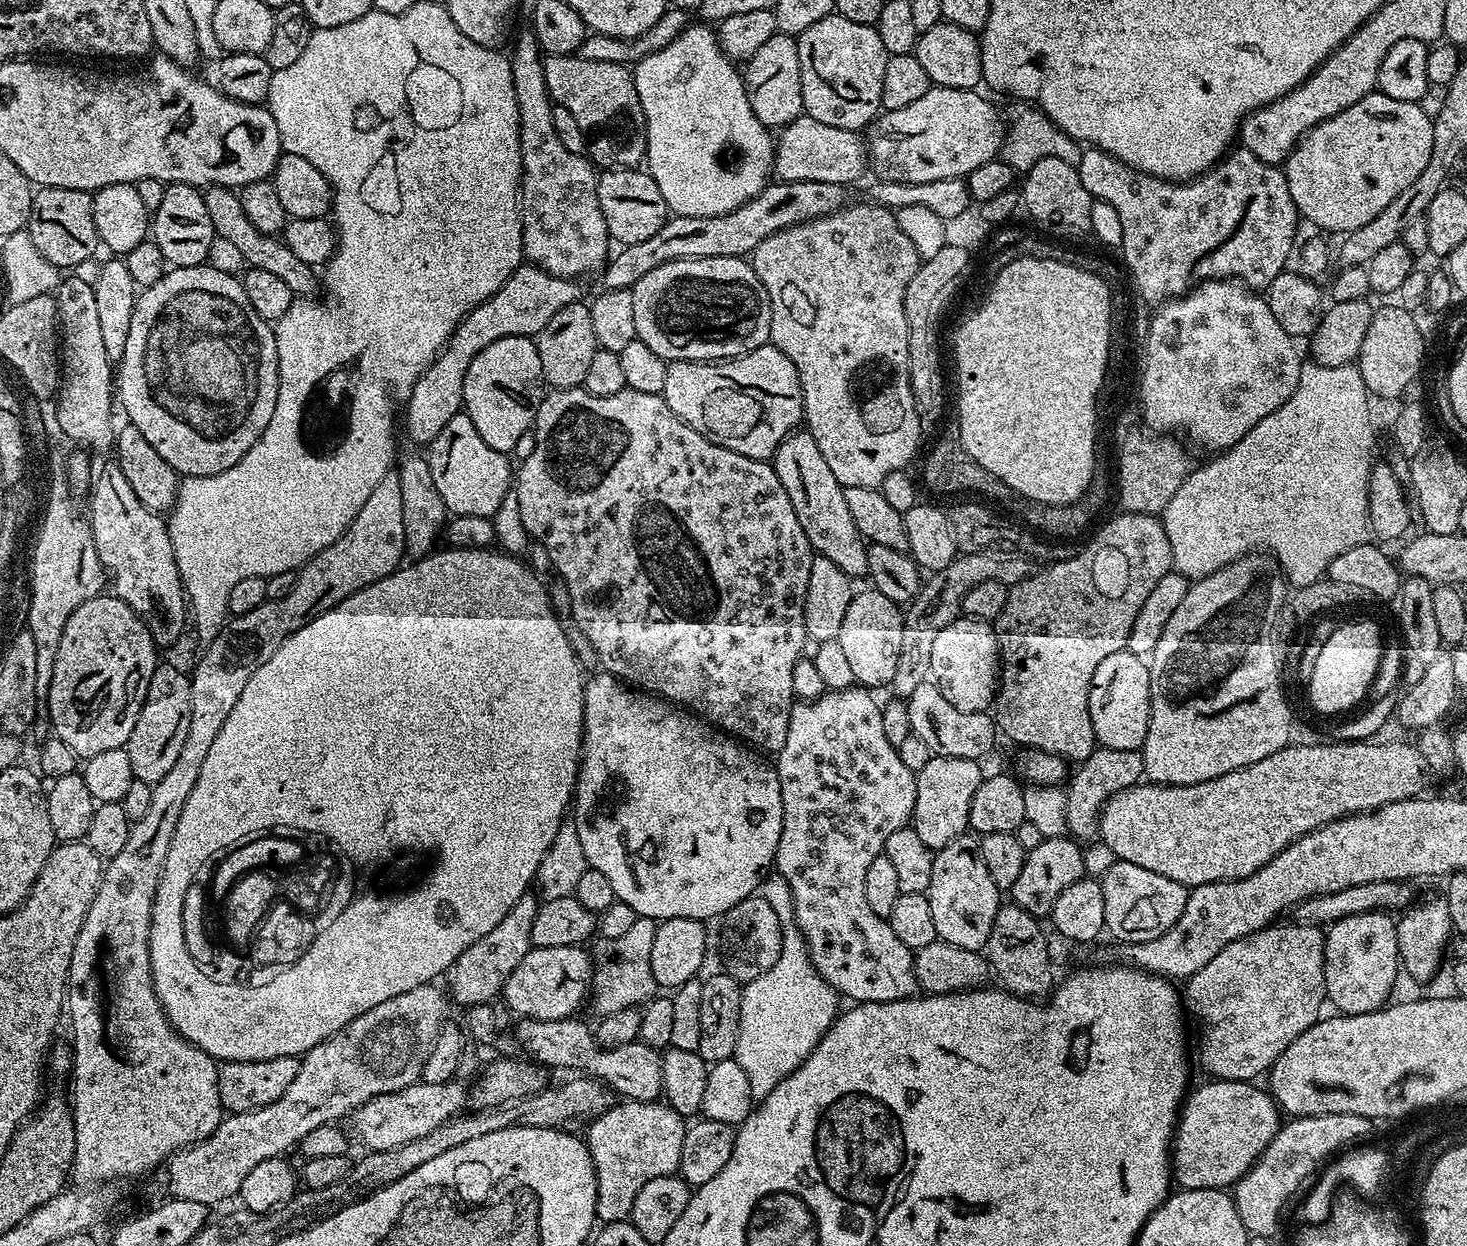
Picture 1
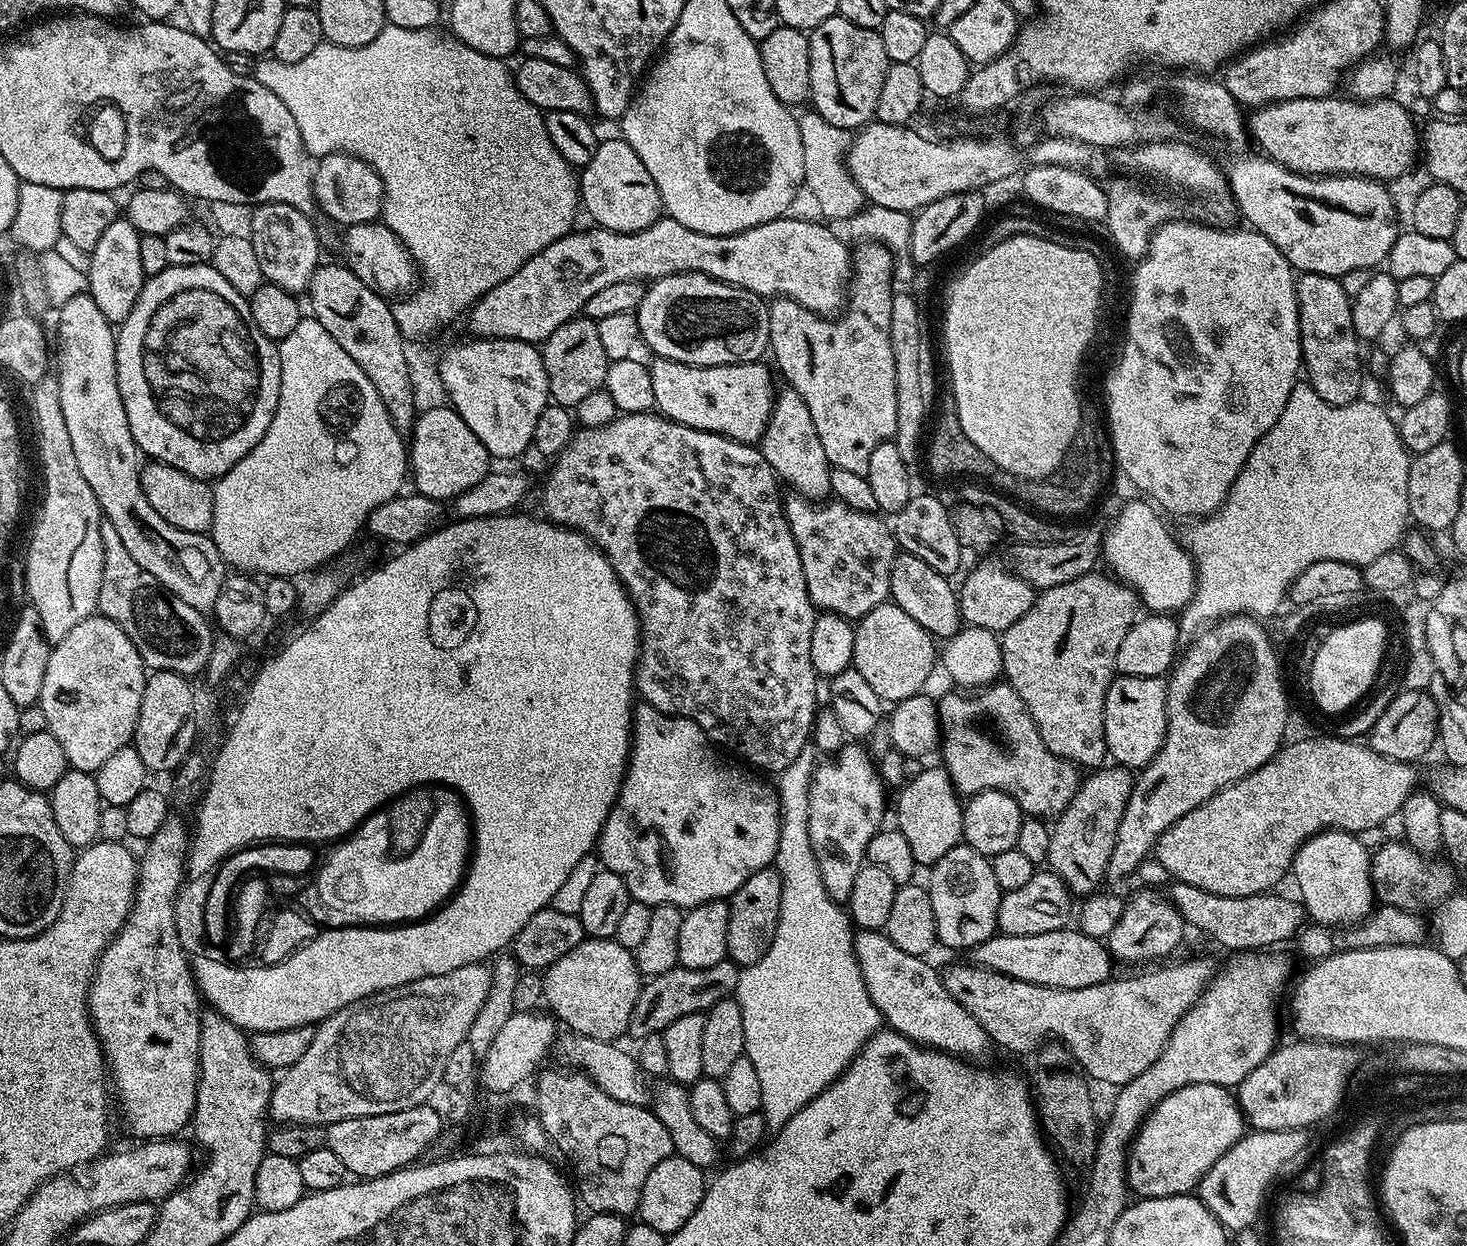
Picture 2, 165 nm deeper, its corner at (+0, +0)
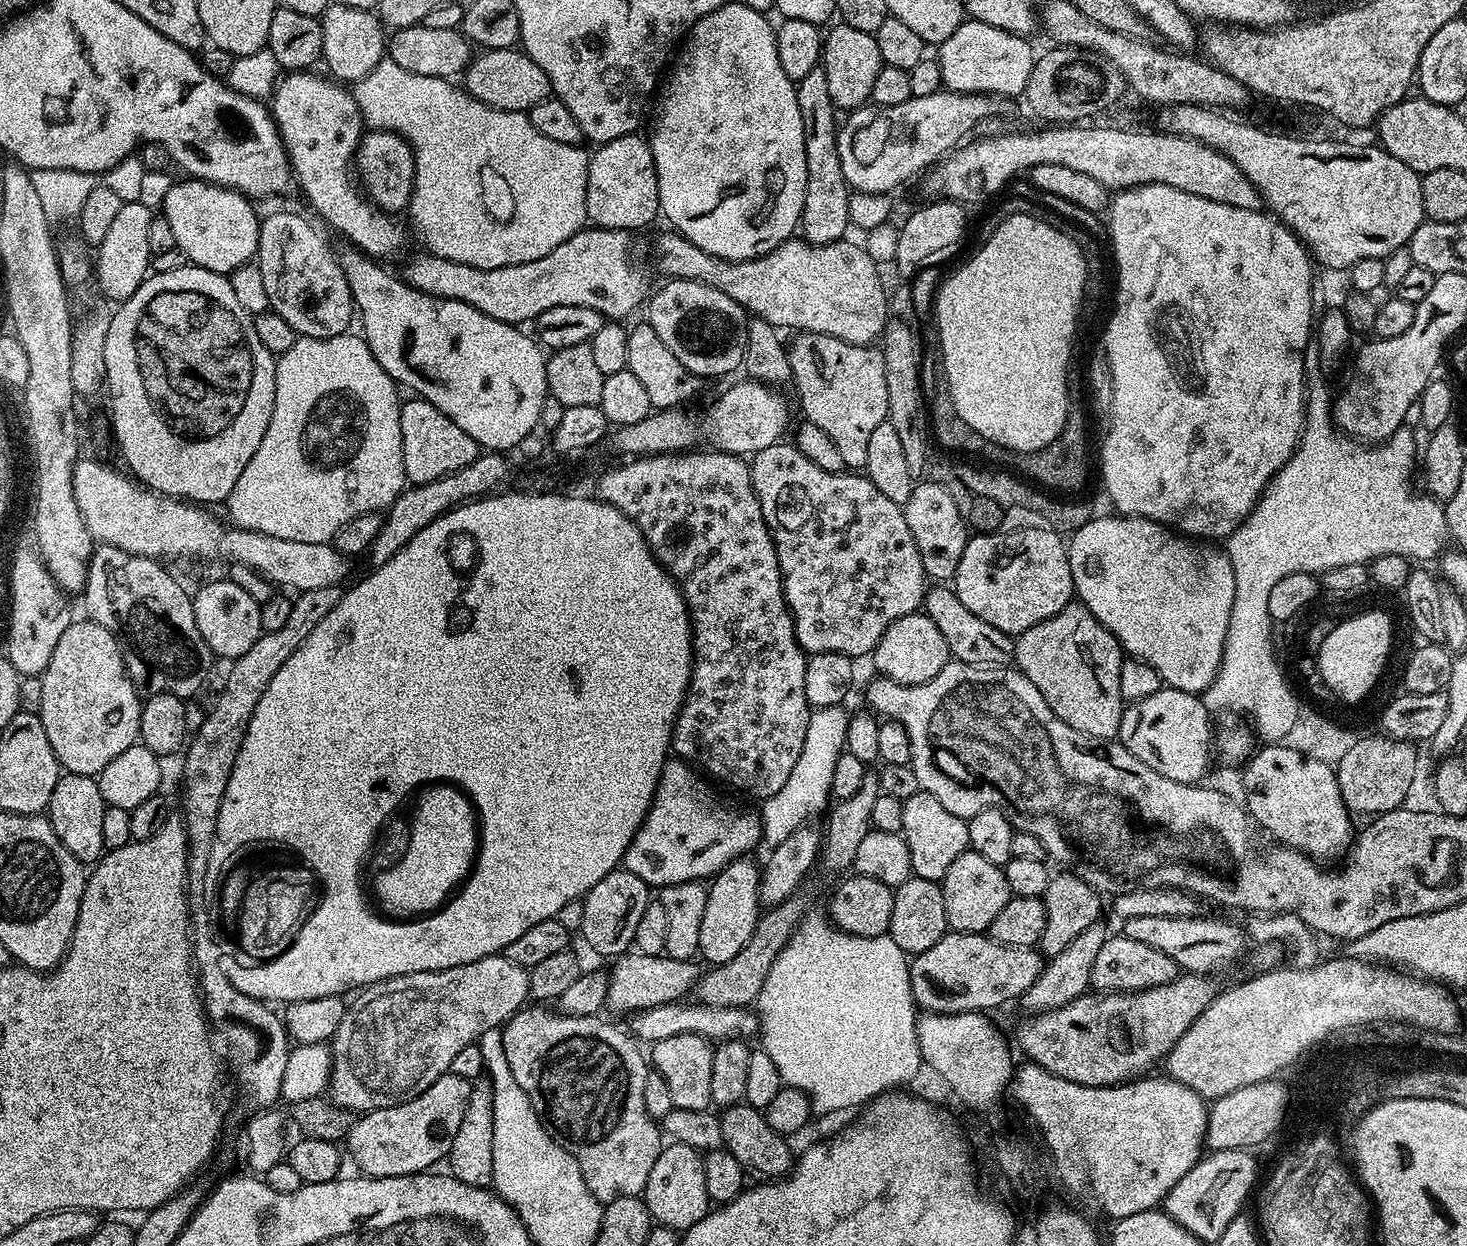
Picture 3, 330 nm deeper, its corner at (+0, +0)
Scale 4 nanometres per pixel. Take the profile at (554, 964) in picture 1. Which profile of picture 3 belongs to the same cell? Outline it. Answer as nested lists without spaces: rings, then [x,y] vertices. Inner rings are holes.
[[[633,951],[625,954],[615,961],[616,964],[608,976],[607,1007],[616,1012],[635,1014],[645,1012],[648,1008],[662,1004],[675,1004],[683,1001],[684,996],[695,989],[700,979],[701,969],[695,968],[692,960],[675,960],[667,954],[663,956],[647,956],[641,952]]]

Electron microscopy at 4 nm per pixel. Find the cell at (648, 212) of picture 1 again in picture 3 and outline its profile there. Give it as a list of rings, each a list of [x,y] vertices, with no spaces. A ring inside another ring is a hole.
[[[640,134],[614,138],[614,142],[599,145],[588,157],[588,181],[586,182],[586,210],[588,220],[598,228],[637,230],[644,228],[655,216],[661,215],[658,174],[654,166],[651,143]]]

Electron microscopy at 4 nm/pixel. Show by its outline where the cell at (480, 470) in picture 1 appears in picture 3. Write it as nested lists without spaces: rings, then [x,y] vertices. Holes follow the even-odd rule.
[[[423,398],[405,399],[400,406],[400,425],[404,439],[404,475],[409,485],[434,482],[443,476],[454,474],[464,466],[470,466],[482,449],[462,426],[458,426],[442,410]]]

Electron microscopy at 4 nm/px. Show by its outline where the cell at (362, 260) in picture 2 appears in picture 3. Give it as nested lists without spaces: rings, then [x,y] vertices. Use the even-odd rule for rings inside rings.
[[[585,226],[542,258],[497,268],[466,266],[424,250],[405,266],[402,276],[419,292],[466,302],[466,306],[474,306],[474,310],[507,324],[524,326],[527,320],[535,321],[554,306],[586,306],[598,310],[609,321],[620,322],[650,296],[648,268],[632,253],[636,248],[632,236],[631,231],[619,228]]]

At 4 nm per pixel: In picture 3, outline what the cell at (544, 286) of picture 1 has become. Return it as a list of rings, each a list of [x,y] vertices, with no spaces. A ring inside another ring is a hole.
[[[667,230],[656,240],[656,264],[660,267],[660,272],[664,278],[679,278],[682,280],[697,280],[699,284],[708,284],[712,288],[717,288],[725,292],[730,298],[734,298],[734,302],[738,302],[744,307],[744,311],[751,314],[757,320],[765,320],[774,325],[777,330],[785,330],[784,328],[796,328],[797,333],[801,332],[817,332],[818,334],[826,334],[838,338],[847,344],[872,344],[881,339],[884,323],[890,319],[890,292],[886,287],[884,289],[884,280],[880,277],[881,269],[875,260],[870,258],[870,254],[859,243],[851,244],[848,238],[835,240],[829,244],[811,244],[809,240],[803,238],[793,238],[782,242],[774,250],[770,250],[766,255],[759,256],[756,260],[723,260],[717,256],[706,254],[706,250],[698,250],[698,246],[694,246],[694,242],[690,242],[686,237],[681,236],[675,230]]]

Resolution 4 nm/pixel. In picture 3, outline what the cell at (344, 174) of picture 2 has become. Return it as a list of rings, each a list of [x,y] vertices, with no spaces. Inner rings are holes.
[[[368,130],[360,137],[360,145],[356,147],[354,172],[358,177],[358,183],[365,196],[382,212],[400,214],[407,209],[412,200],[412,187],[414,186],[414,174],[416,173],[416,158],[412,154],[412,148],[396,132],[383,130]]]

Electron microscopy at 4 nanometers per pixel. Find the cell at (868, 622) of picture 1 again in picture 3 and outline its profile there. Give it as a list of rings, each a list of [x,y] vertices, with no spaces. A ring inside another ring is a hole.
[[[920,610],[906,614],[891,624],[870,654],[870,661],[880,671],[877,673],[883,679],[899,684],[924,684],[934,678],[934,674],[938,674],[938,670],[942,670],[949,659],[946,638],[942,638],[938,626],[934,626],[931,618]]]

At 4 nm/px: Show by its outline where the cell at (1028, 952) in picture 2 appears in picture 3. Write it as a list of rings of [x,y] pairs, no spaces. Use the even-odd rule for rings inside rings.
[[[953,932],[944,933],[944,936],[930,950],[915,953],[910,964],[910,986],[912,996],[917,1005],[925,1012],[941,1012],[942,1014],[958,1014],[959,1012],[984,1012],[1004,1004],[1007,1000],[1019,1001],[1020,996],[1038,978],[1044,968],[1045,957],[1035,947],[1006,946],[993,940],[987,934],[979,932]]]

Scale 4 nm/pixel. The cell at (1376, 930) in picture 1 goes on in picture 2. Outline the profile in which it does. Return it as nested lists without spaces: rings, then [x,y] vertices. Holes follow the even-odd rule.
[[[1329,830],[1312,836],[1296,851],[1290,872],[1296,875],[1296,888],[1304,911],[1315,923],[1322,924],[1333,930],[1341,926],[1359,924],[1372,913],[1374,907],[1374,893],[1372,891],[1372,857],[1370,848],[1363,844],[1359,835],[1350,832]]]

